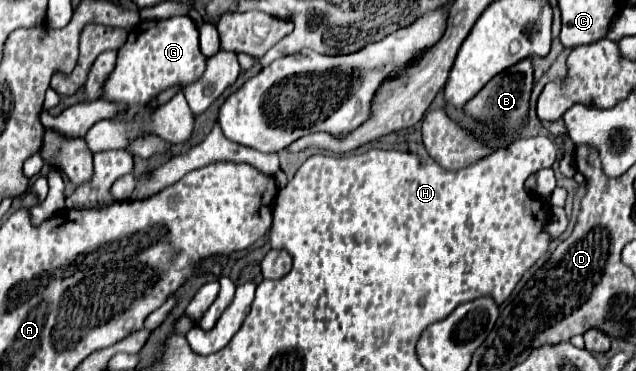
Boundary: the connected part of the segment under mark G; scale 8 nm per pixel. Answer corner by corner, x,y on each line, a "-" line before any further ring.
175,16
155,22
141,22
121,46
115,70
107,76
103,86
103,100
121,102
127,106
125,112
117,114
117,120
149,118
157,108
149,106
161,92
171,86
185,90
189,84
199,80
205,72
207,58
199,48
199,30
189,16

